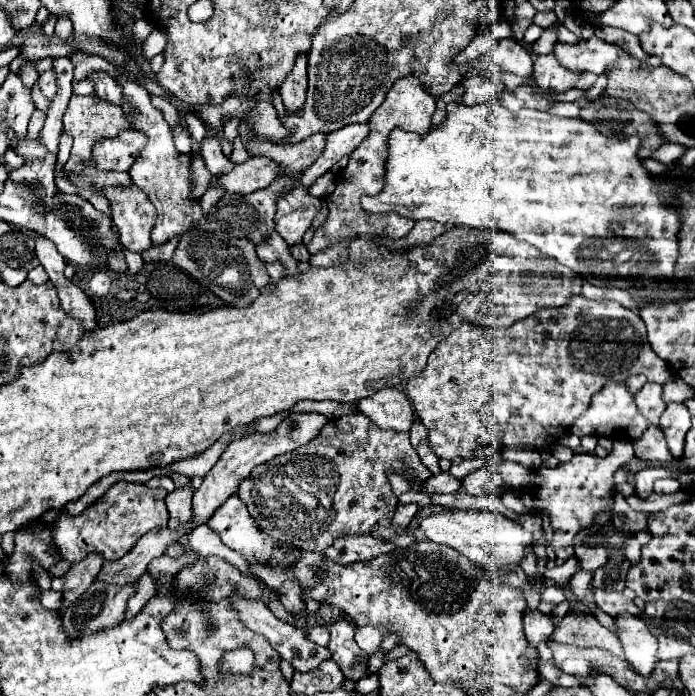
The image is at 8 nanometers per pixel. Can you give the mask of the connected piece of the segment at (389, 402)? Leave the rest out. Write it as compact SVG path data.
M384 388L374 396L358 402L358 410L380 428L390 428L398 432L410 432L414 424L414 412L408 398L396 388Z

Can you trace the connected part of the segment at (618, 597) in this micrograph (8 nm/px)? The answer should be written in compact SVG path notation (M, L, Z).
M594 590L594 600L596 606L602 608L604 612L608 612L610 616L616 616L618 612L626 612L626 610L638 610L632 600L628 600L624 594L620 592L606 592L606 590Z

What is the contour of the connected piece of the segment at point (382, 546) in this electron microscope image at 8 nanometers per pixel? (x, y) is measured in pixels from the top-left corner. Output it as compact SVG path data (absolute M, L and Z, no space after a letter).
M348 534L334 540L332 546L328 546L326 556L334 560L336 564L354 564L358 560L368 560L380 554L392 552L396 546L390 542L382 542L378 538L366 536L366 534Z

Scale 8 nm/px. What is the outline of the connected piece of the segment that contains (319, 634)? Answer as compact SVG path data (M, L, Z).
M316 626L308 635L308 638L316 644L326 647L330 640L330 633L322 626Z

